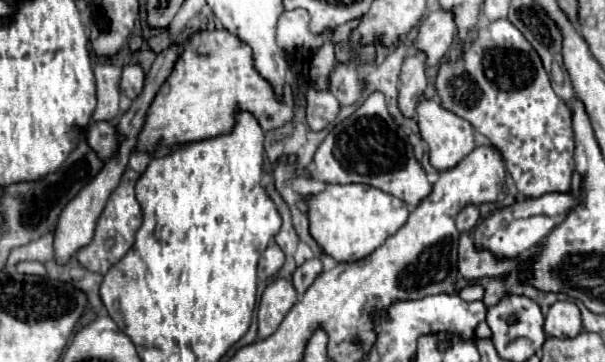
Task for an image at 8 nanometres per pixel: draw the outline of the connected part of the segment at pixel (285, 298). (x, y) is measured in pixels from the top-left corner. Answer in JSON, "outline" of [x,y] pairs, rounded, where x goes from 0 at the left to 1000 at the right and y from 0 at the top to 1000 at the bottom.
{"outline":[[[474,771],[448,776],[428,831],[428,859],[425,859],[428,925],[435,936],[445,931],[488,837],[491,837],[491,809],[481,776]]]}

